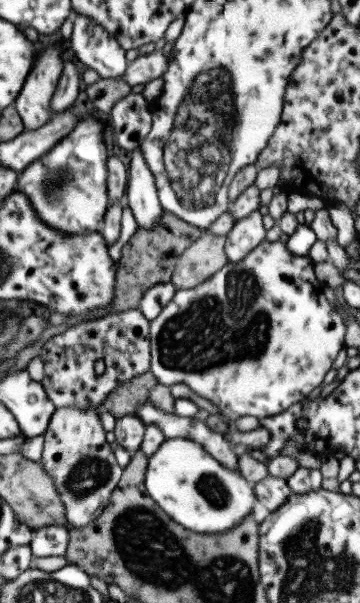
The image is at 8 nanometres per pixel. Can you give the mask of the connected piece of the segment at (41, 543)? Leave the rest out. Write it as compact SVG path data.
M48 525L34 530L34 538L29 545L36 557L64 556L68 547L70 530L67 526Z

